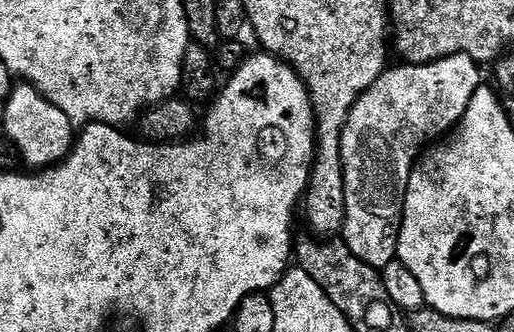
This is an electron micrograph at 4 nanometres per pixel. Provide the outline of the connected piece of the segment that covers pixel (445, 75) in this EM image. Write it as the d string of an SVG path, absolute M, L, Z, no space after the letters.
M464 54L420 66L398 65L384 70L359 97L357 104L353 104L341 140L341 160L345 168L345 224L341 238L357 260L380 272L397 258L399 252L399 233L411 169L424 150L458 127L465 108L469 108L469 100L473 100L473 92L481 84L480 63Z

